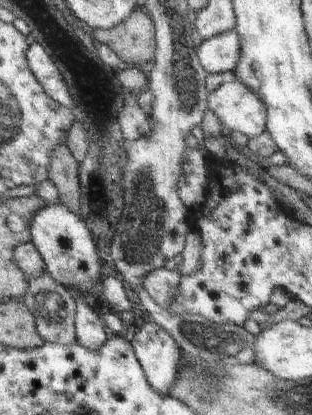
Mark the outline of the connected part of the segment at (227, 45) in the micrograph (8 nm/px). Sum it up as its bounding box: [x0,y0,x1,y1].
[197,28,241,74]

